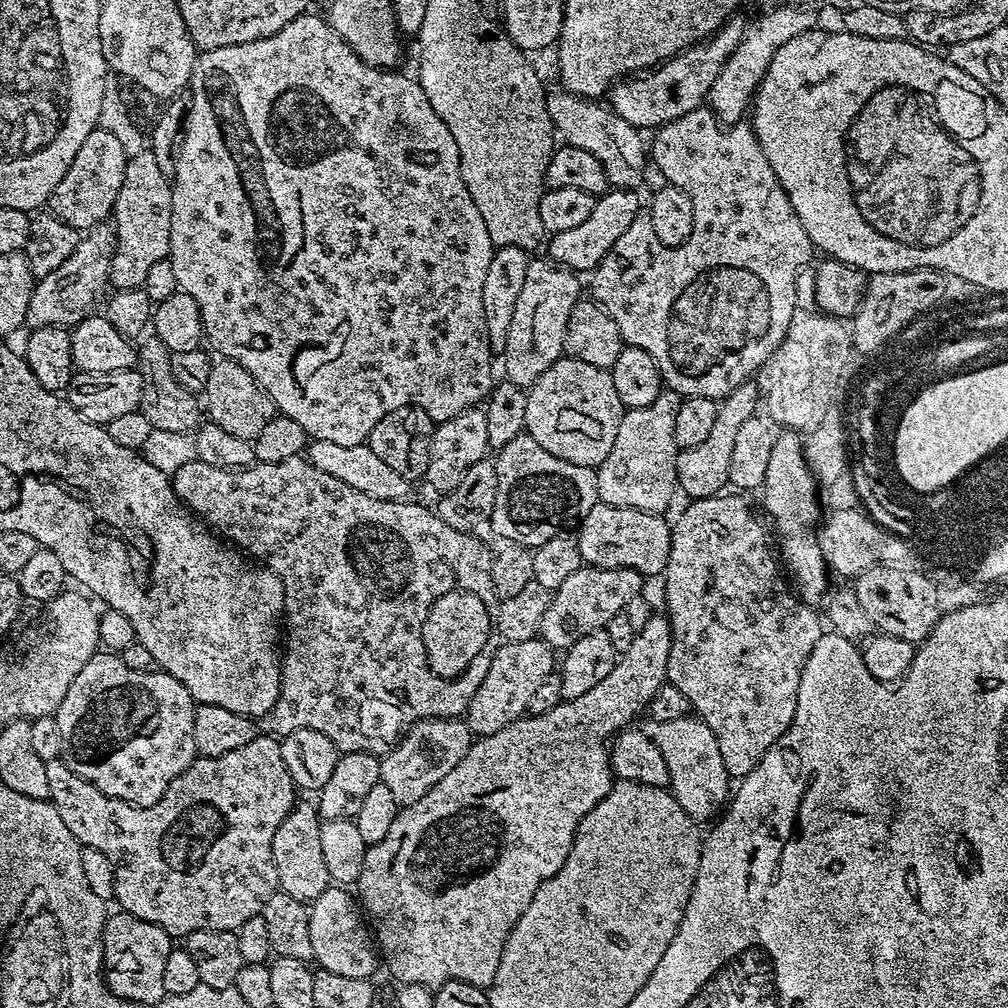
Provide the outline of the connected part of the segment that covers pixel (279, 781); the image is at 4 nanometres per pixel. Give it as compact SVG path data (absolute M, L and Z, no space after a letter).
M257 734L244 746L238 746L236 750L230 750L221 756L200 756L193 760L189 768L182 770L182 774L178 774L178 778L174 778L174 782L170 782L170 786L166 786L166 794L162 794L162 798L158 798L156 804L145 808L102 794L102 790L98 790L98 786L94 786L90 782L86 782L86 778L74 774L74 770L70 770L70 766L66 766L61 759L47 761L46 779L50 786L48 800L58 810L62 822L66 822L70 834L74 834L74 838L80 841L83 847L102 850L102 854L106 854L106 858L110 858L110 866L114 866L114 900L115 903L120 903L117 904L119 911L134 914L134 918L142 918L146 922L154 922L154 926L162 926L162 930L166 930L168 935L173 938L189 936L194 930L236 932L247 919L263 913L266 898L270 898L270 894L277 891L278 888L278 870L272 849L274 830L282 824L282 818L293 808L298 799L298 789L290 778L290 770L286 770L286 762L282 762L280 740L275 735L267 735Z

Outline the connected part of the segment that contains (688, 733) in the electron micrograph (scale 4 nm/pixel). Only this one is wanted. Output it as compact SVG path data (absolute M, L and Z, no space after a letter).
M695 714L662 720L655 727L654 739L658 750L662 750L662 758L666 758L666 767L670 770L668 788L676 804L686 810L691 820L711 821L730 799L730 777L722 763L714 730L710 730L710 726L706 726L706 722Z

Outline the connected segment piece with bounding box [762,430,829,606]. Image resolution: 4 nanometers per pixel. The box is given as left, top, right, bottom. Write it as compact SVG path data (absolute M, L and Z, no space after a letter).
M781 431L774 442L774 451L770 454L770 466L766 469L762 489L764 508L768 511L769 518L776 523L777 530L785 536L785 540L780 544L781 550L784 551L783 563L786 568L788 563L793 576L791 579L794 584L796 579L795 587L804 603L813 606L821 603L829 587L829 573L826 571L826 557L821 541L817 537L815 540L814 537L808 536L808 531L815 526L816 519L817 524L821 519L820 504L816 501L816 488L818 489L818 481L808 468L801 437L795 431Z

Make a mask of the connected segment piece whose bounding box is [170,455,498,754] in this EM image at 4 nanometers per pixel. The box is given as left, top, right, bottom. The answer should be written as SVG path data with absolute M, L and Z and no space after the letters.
M303 455L291 456L282 462L274 462L273 464L261 464L253 462L247 468L219 468L218 466L210 466L210 462L202 462L194 459L186 462L182 466L178 466L178 470L170 476L172 489L176 491L176 496L181 500L189 512L195 514L213 533L219 534L225 541L231 542L237 549L246 550L249 557L255 558L257 561L263 562L271 567L273 572L280 575L280 581L284 587L284 615L282 617L282 659L280 661L280 689L278 690L278 698L274 702L270 713L270 721L272 720L271 731L277 737L283 738L289 736L294 730L299 728L309 728L310 730L318 730L322 734L326 734L326 738L330 738L330 742L334 742L334 746L340 749L341 753L346 752L375 752L383 754L416 723L417 720L424 720L427 716L454 716L457 718L463 717L467 713L470 702L474 698L474 690L478 690L478 686L482 682L482 678L486 678L486 670L490 670L490 662L494 658L498 647L495 639L489 638L482 646L482 650L474 655L470 660L470 664L466 666L464 672L450 678L440 677L437 673L432 672L431 666L428 664L427 652L424 649L423 634L421 625L424 623L424 617L427 615L432 604L444 592L455 589L457 586L463 586L465 589L473 592L478 598L485 603L489 610L495 609L498 603L498 597L494 590L494 582L492 581L492 553L491 547L487 548L482 541L479 540L479 535L463 532L462 530L454 530L454 526L446 526L446 522L442 522L442 518L438 518L435 511L431 507L423 508L420 504L412 504L411 499L406 500L383 500L382 498L370 498L370 494L362 494L362 490L354 490L354 486L346 486L346 482L338 482L338 478L332 477L331 474L326 474L323 470L318 470L318 466L314 466Z

